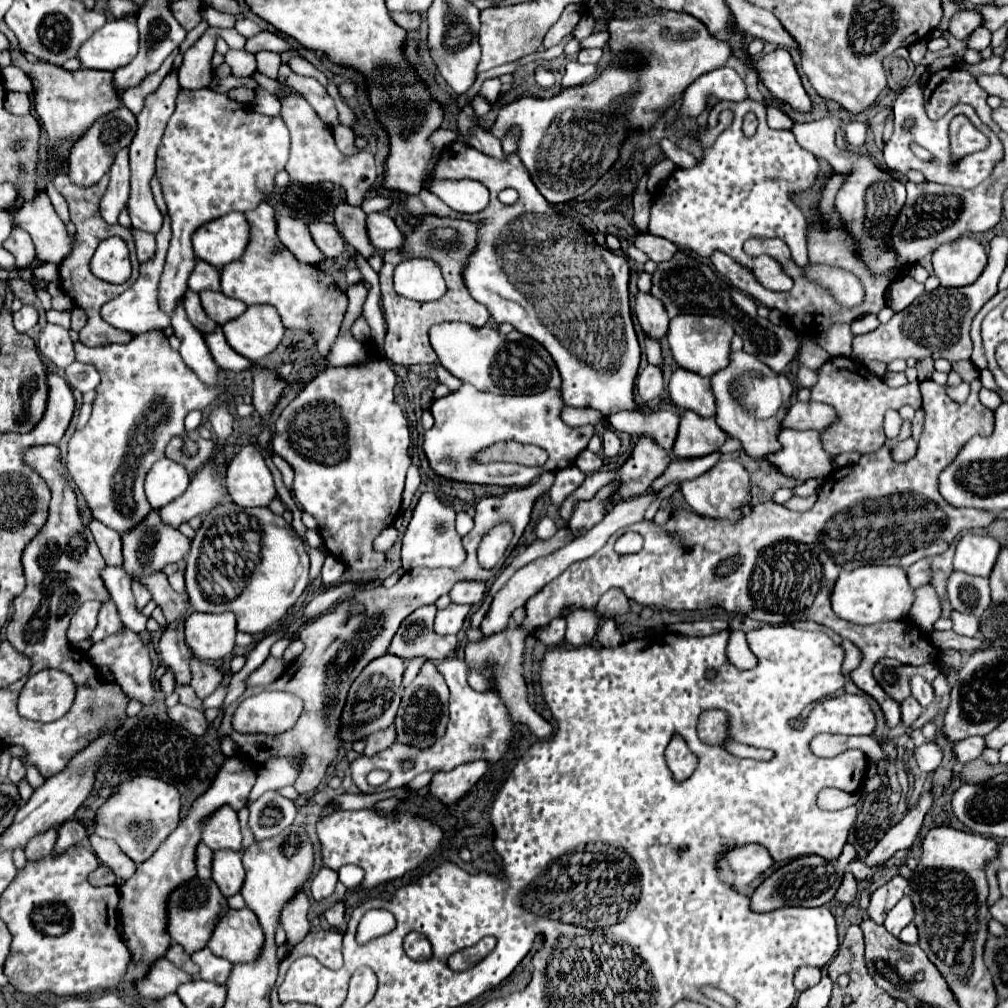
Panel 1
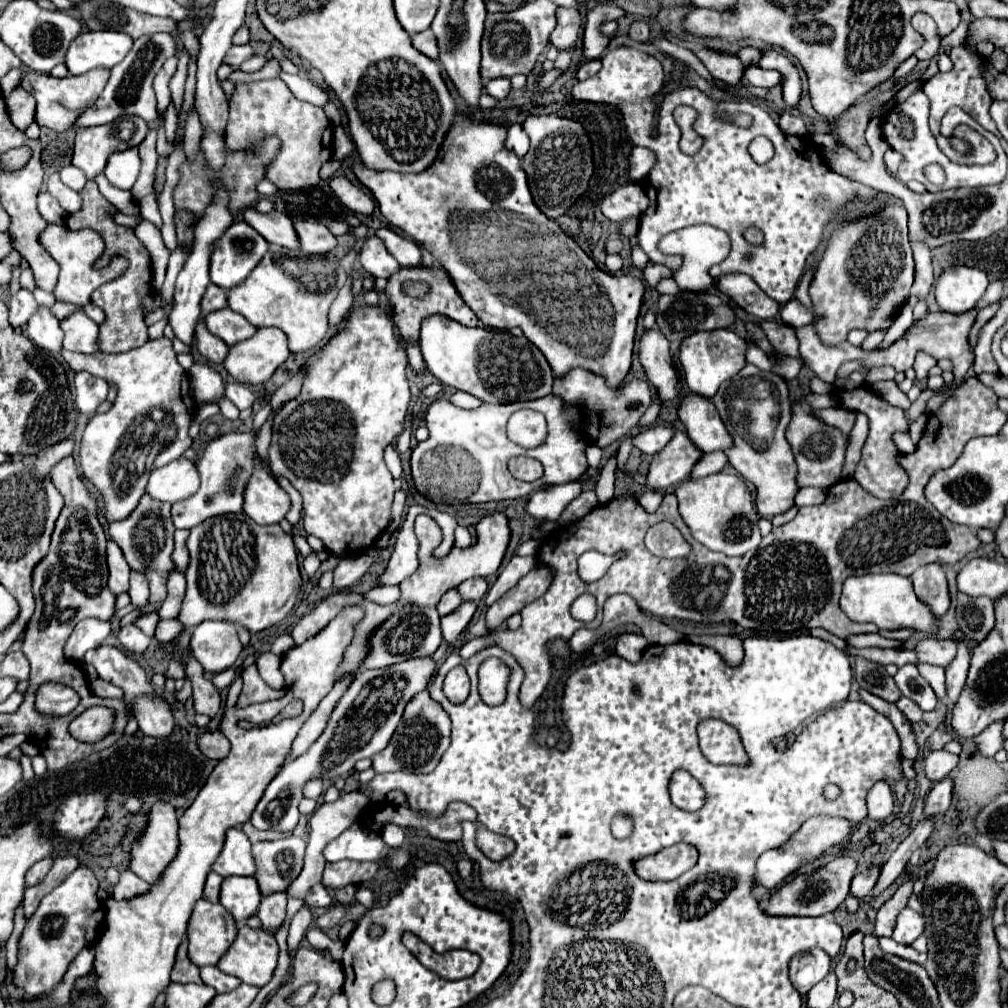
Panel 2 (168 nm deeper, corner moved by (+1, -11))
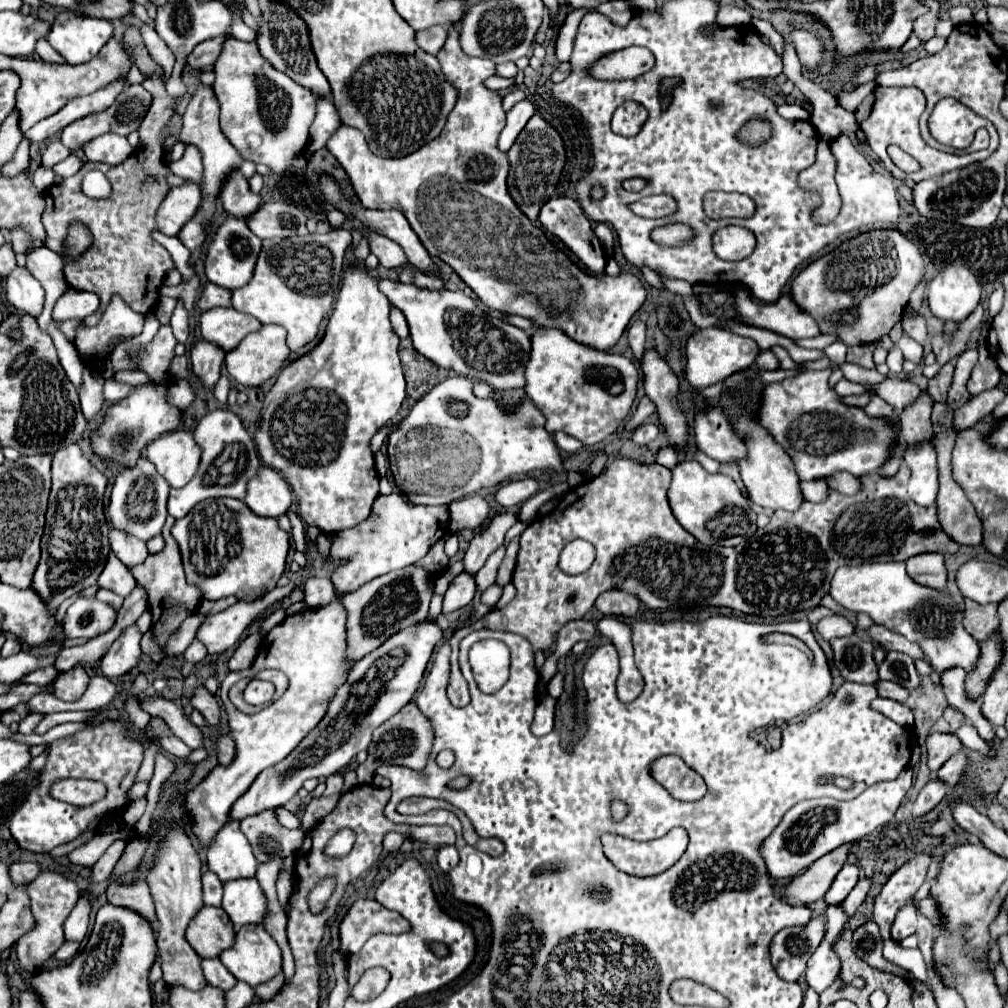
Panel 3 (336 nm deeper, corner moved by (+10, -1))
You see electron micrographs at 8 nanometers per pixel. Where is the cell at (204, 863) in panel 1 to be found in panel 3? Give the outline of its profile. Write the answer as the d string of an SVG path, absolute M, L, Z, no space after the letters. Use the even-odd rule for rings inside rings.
M209 870L201 876L201 880L203 880L203 902L209 904L209 906L219 906L221 904L221 896L223 896L221 880Z

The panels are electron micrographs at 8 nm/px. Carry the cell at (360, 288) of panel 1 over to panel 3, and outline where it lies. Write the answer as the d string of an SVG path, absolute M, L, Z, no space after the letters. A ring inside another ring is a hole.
M379 280L379 290L405 314L413 346L427 360L443 370L485 382L495 392L525 388L525 366L531 354L531 332L507 324L499 312L483 310L477 302L461 292L431 292L393 280Z

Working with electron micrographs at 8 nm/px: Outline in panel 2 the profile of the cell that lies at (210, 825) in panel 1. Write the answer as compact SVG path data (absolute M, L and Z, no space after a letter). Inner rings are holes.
M232 828L226 834L226 844L218 860L214 862L214 872L218 872L222 878L228 876L254 876L256 864L252 860L250 840L240 828Z

